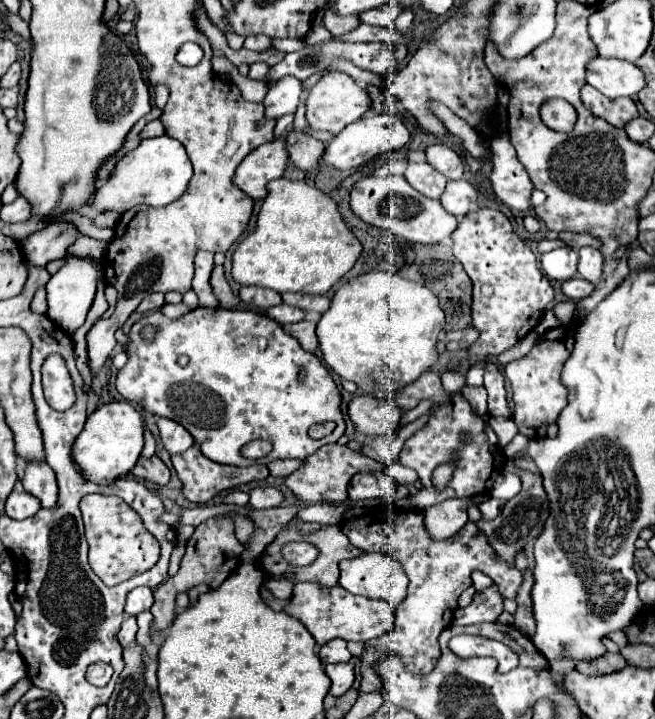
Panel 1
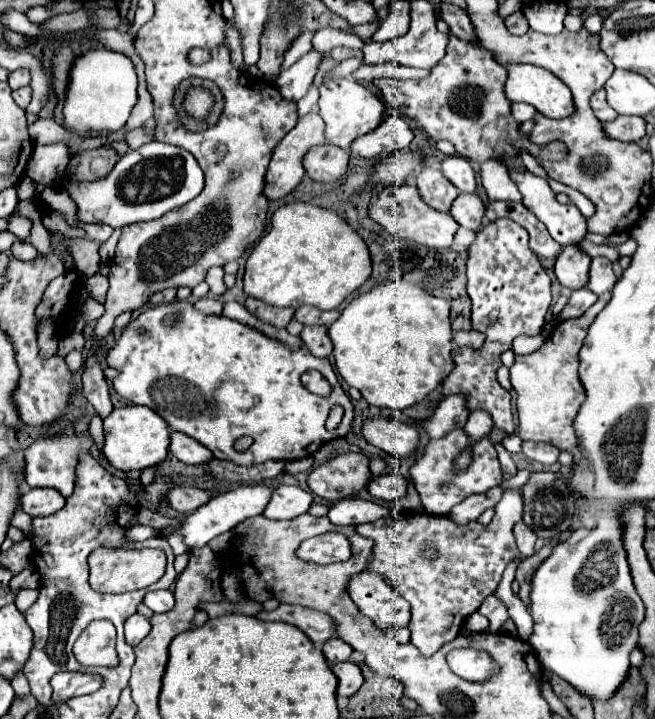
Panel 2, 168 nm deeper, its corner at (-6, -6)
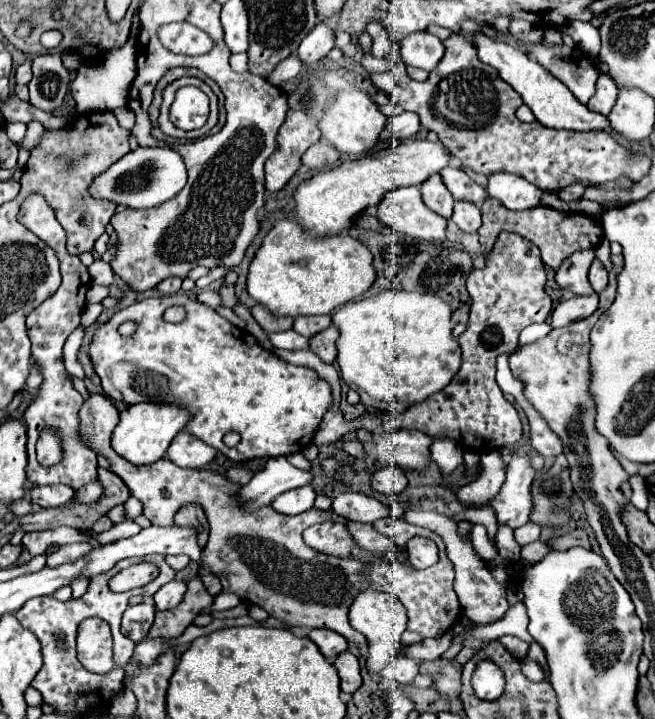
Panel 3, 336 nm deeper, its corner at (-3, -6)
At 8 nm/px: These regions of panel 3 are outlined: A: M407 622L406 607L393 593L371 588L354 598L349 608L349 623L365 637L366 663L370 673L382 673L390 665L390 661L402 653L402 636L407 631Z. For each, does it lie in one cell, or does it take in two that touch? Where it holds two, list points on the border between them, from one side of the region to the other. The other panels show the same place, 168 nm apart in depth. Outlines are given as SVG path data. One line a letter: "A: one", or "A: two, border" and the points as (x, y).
A: one

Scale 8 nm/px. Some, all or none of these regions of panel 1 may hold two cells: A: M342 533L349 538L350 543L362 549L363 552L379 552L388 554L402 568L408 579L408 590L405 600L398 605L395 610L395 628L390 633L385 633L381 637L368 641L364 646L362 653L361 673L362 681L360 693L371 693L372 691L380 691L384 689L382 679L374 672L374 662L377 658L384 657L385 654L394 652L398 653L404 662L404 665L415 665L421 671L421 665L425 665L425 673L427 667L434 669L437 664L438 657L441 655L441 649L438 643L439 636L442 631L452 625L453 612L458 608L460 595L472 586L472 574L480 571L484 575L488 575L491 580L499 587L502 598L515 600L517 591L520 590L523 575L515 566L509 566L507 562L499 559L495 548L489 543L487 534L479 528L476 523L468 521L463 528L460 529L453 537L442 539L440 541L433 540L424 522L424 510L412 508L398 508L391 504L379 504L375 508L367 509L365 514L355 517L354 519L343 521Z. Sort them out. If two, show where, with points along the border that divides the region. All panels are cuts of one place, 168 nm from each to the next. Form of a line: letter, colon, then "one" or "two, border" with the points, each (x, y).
A: one

